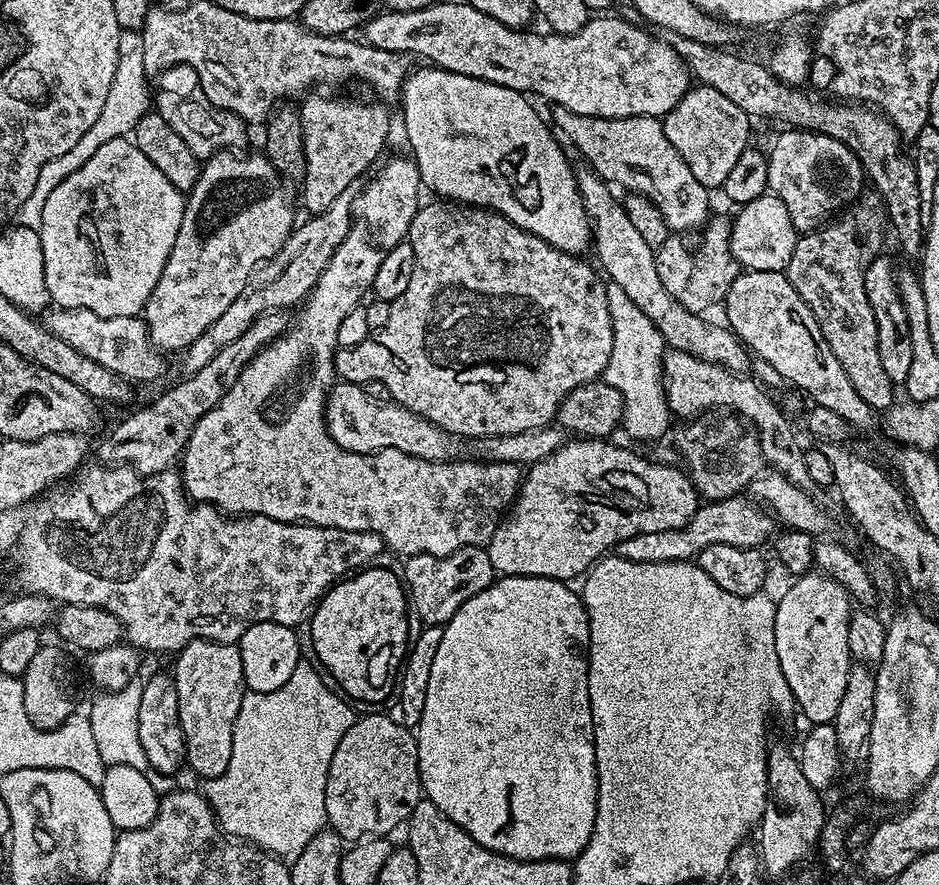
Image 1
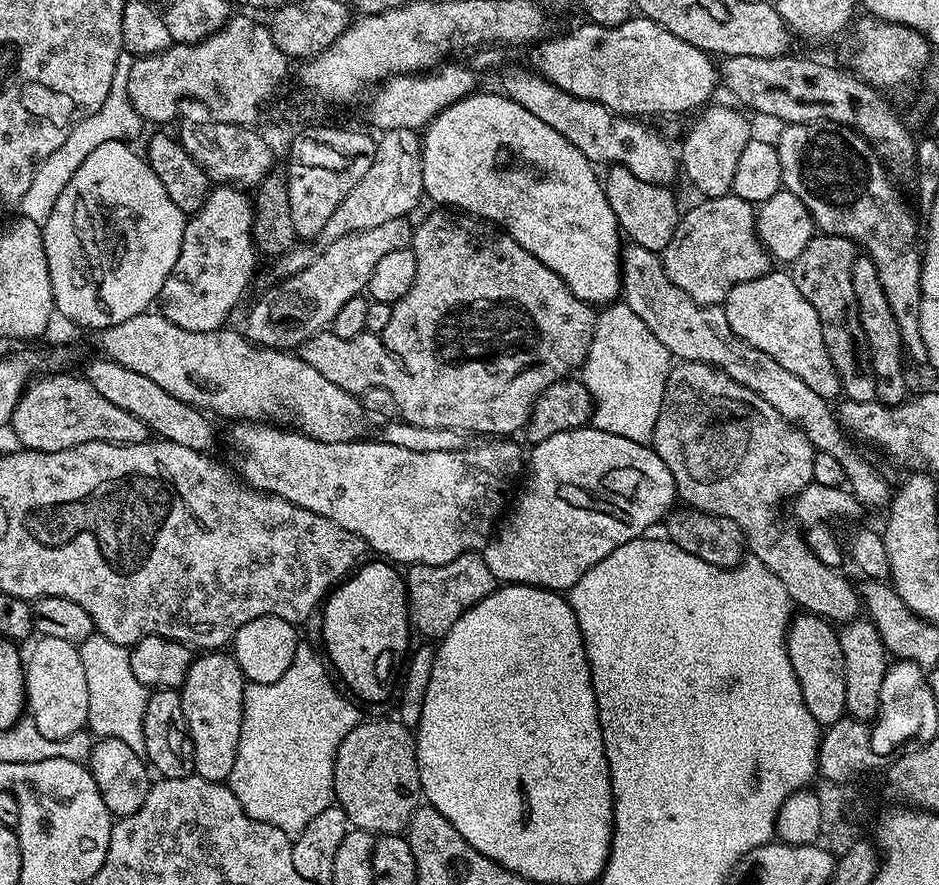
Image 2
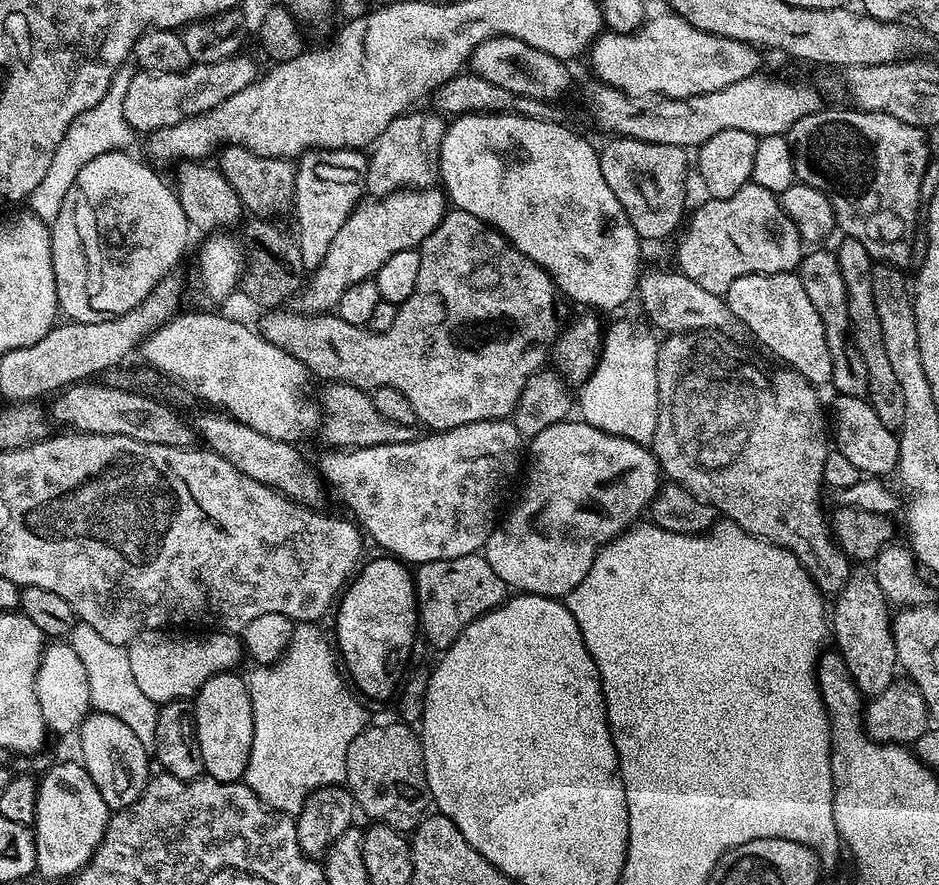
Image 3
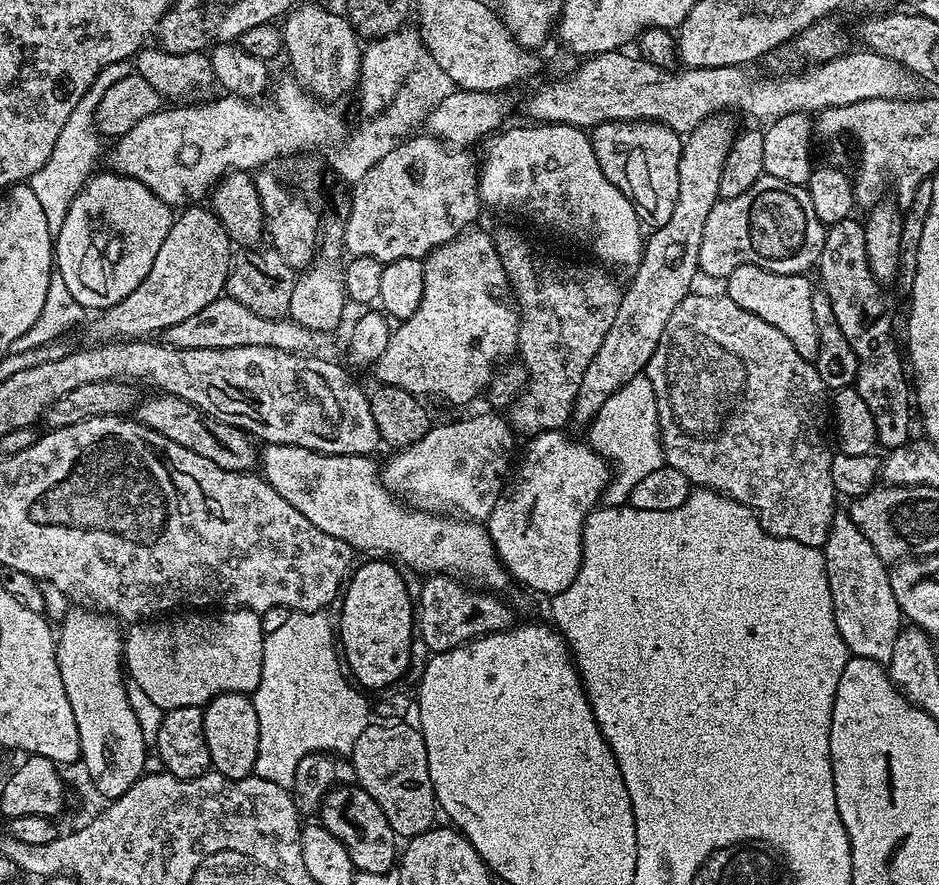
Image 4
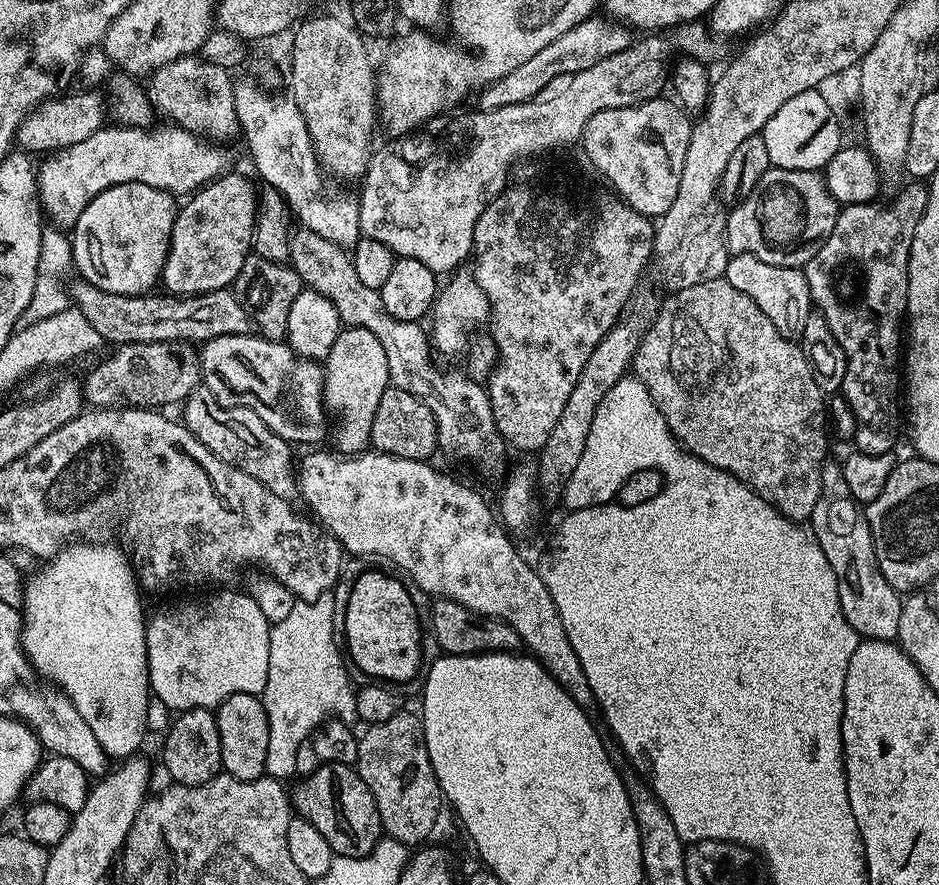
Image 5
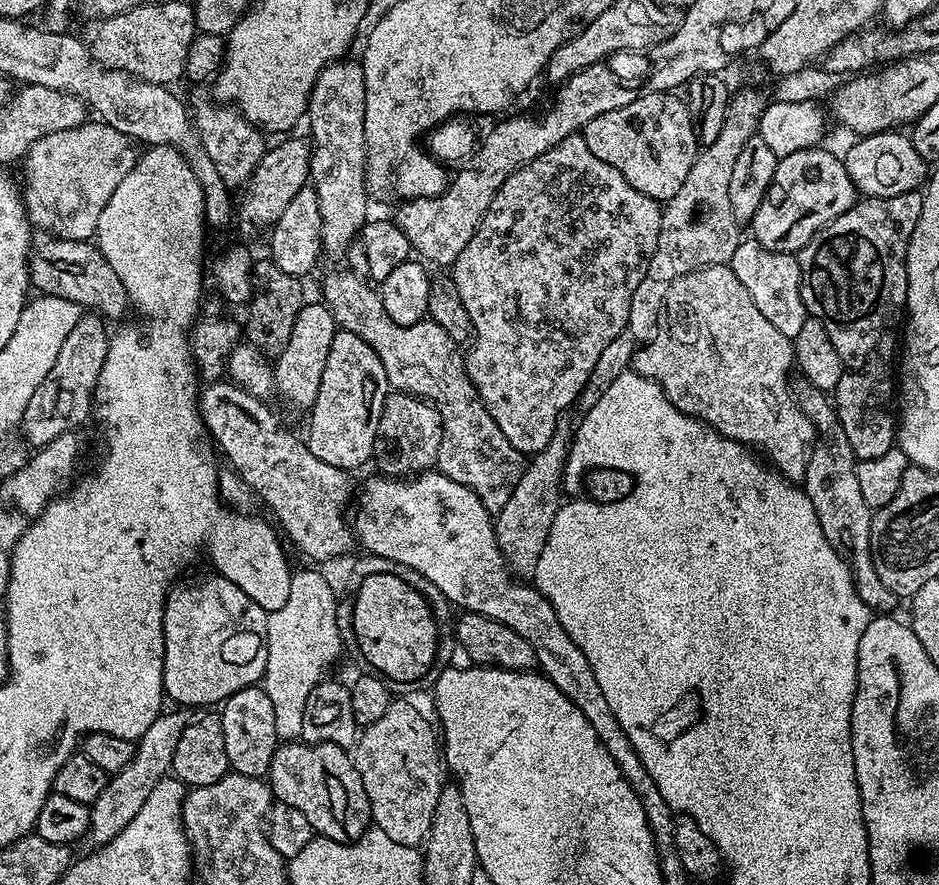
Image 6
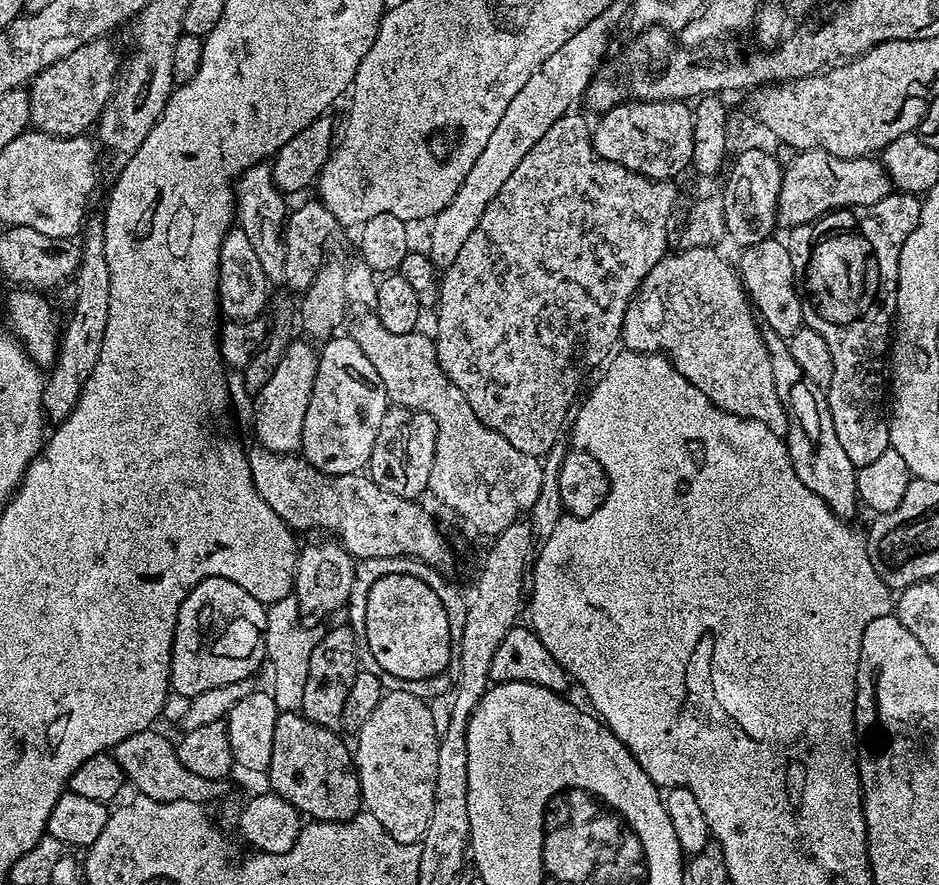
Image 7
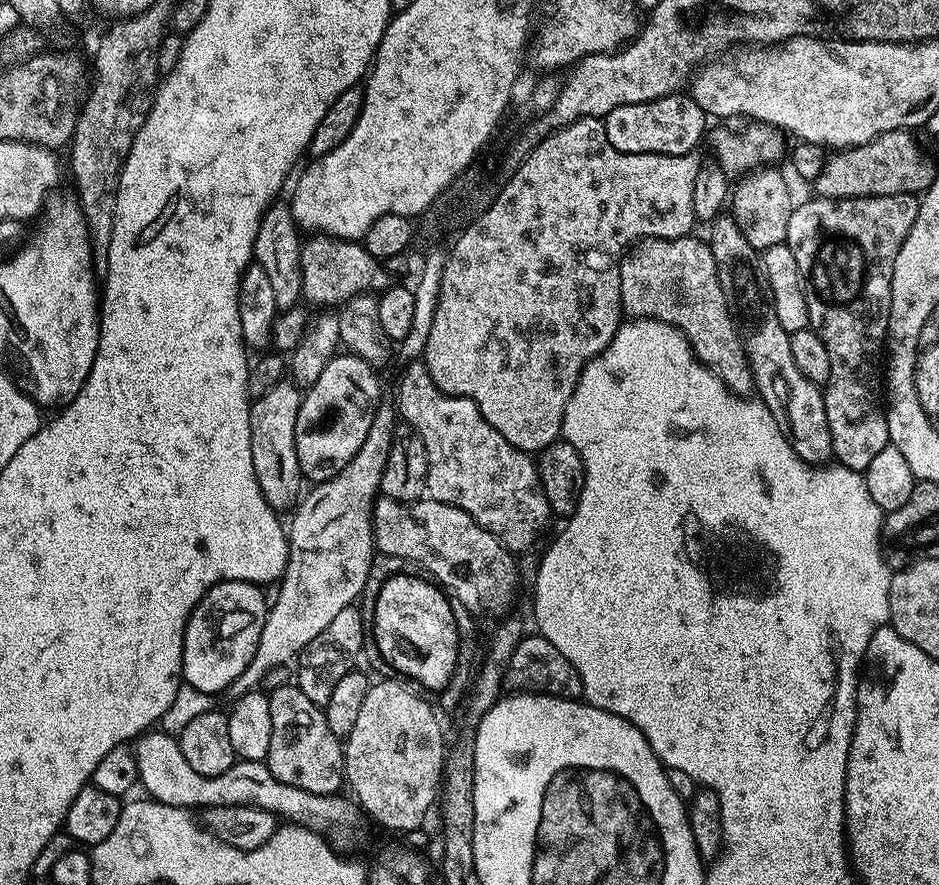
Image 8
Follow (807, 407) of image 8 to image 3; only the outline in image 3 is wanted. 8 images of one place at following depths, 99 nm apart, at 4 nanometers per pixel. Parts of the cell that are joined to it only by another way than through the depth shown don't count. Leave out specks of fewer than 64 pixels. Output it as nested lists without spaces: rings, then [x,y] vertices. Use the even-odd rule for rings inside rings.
[[[864,570],[864,572],[853,571],[849,575],[846,586],[841,592],[836,593],[834,603],[836,605],[833,608],[831,605],[830,608],[830,632],[834,640],[836,636],[837,645],[835,644],[835,647],[838,649],[840,657],[846,662],[857,690],[864,698],[882,695],[898,676],[898,661],[892,633],[893,613],[890,611],[888,599],[882,594],[876,577],[872,575],[871,571]]]

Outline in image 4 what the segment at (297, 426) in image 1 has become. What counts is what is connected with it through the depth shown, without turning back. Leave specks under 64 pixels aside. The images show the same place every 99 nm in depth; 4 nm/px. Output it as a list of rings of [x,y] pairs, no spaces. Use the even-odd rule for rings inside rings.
[[[487,410],[481,416],[468,416],[465,420],[452,420],[449,424],[438,423],[432,426],[428,433],[420,441],[414,442],[407,448],[399,449],[394,455],[388,460],[388,465],[383,465],[382,468],[382,479],[385,484],[391,486],[393,489],[405,488],[412,496],[421,496],[424,500],[437,500],[440,504],[449,504],[452,509],[455,510],[461,517],[474,520],[477,522],[487,521],[490,510],[494,510],[494,502],[498,502],[498,498],[504,493],[504,485],[508,483],[510,479],[510,473],[514,468],[514,456],[512,460],[512,447],[515,446],[517,437],[514,435],[514,429],[511,424],[508,423],[507,419],[503,415],[497,414],[495,411]]]

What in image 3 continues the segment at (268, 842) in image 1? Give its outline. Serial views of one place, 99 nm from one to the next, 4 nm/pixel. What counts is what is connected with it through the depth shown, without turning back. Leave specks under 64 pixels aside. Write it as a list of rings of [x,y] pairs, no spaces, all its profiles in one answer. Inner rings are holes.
[[[312,622],[297,623],[279,660],[267,666],[253,667],[252,676],[247,677],[248,693],[254,710],[254,740],[250,746],[243,783],[272,811],[290,817],[300,813],[304,799],[317,788],[344,784],[346,750],[350,750],[350,742],[354,742],[354,738],[358,738],[358,734],[369,723],[363,706],[352,697],[353,689],[346,683],[338,667],[329,637],[327,640],[316,627]]]

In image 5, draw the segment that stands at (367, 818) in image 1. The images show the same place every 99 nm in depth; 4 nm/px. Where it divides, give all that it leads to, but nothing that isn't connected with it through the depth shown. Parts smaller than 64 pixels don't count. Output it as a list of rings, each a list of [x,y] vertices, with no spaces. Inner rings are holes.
[[[407,710],[397,712],[394,718],[386,718],[386,722],[367,725],[358,740],[358,758],[354,765],[360,773],[362,782],[374,794],[374,802],[378,806],[380,823],[383,831],[393,840],[409,846],[420,846],[436,828],[436,819],[440,816],[442,793],[434,770],[430,766],[430,754],[424,741],[424,726],[419,715],[411,716]]]

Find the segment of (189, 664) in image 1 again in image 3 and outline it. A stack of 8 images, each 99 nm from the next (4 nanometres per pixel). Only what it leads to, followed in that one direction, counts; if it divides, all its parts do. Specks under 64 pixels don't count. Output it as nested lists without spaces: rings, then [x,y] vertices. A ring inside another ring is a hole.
[[[235,671],[219,672],[200,687],[194,697],[194,719],[196,722],[196,737],[198,750],[202,754],[202,766],[207,779],[235,784],[243,781],[244,771],[250,758],[250,746],[254,740],[254,710],[250,702],[247,679],[236,676]]]

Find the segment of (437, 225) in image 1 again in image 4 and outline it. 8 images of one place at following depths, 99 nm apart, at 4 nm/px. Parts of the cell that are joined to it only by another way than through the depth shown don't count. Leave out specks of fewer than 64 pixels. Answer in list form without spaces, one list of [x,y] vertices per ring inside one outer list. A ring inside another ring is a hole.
[[[473,226],[464,229],[450,242],[435,248],[424,260],[422,278],[422,302],[410,318],[395,325],[392,337],[382,355],[376,359],[374,371],[380,384],[401,387],[419,398],[437,396],[448,404],[468,404],[476,395],[485,391],[498,362],[517,351],[520,317],[511,303],[495,296],[496,288],[508,284],[502,258],[496,249],[496,241],[491,235]],[[225,294],[218,297],[206,310],[198,310],[194,318],[178,322],[176,326],[165,328],[162,333],[163,343],[173,348],[233,348],[234,346],[270,346],[287,352],[307,353],[316,344],[317,337],[309,328],[291,318],[264,318],[246,310],[242,302]]]

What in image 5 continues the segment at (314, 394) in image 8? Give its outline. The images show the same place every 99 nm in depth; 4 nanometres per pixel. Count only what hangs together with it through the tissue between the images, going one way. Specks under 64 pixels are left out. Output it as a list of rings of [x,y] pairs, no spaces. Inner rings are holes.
[[[345,327],[338,334],[322,367],[324,403],[334,417],[335,451],[346,456],[357,455],[371,445],[371,426],[378,411],[378,402],[390,385],[386,350],[382,350],[382,342],[378,342],[370,330]]]

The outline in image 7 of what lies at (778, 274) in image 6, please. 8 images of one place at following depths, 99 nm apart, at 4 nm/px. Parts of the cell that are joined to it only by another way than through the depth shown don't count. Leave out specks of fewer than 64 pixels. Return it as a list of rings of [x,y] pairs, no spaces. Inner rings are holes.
[[[769,238],[749,244],[743,249],[738,263],[738,274],[763,323],[779,336],[789,337],[804,324],[800,292],[796,288],[794,266],[790,262],[787,243]],[[765,320],[765,321],[764,321]]]

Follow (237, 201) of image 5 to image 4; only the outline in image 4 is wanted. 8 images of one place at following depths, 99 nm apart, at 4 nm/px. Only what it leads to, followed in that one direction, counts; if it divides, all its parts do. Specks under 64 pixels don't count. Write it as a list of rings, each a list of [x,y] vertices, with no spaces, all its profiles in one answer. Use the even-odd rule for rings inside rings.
[[[188,206],[181,212],[184,213],[173,219],[166,242],[162,242],[154,266],[150,266],[150,274],[146,274],[126,298],[117,304],[108,304],[105,312],[93,322],[93,341],[127,342],[163,333],[165,328],[194,318],[198,310],[206,310],[210,302],[225,295],[234,245],[222,222],[208,206]]]

